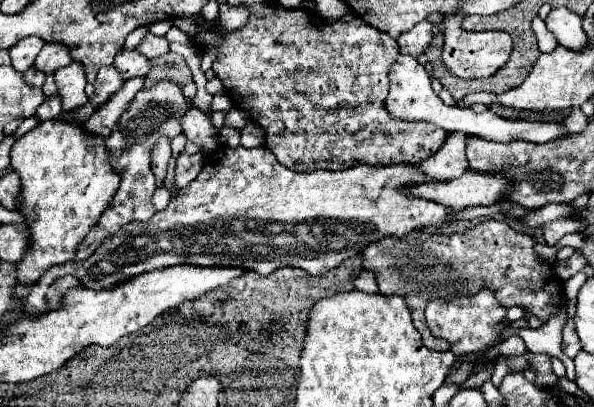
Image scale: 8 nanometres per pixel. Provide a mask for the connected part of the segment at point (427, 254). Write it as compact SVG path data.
M487 220L479 226L475 226L473 230L467 230L463 234L429 234L425 230L413 230L403 238L383 238L381 242L373 242L371 246L367 246L363 250L363 268L375 274L377 286L381 294L397 294L403 296L407 302L407 308L411 310L413 316L413 324L415 328L421 332L423 336L423 344L429 350L437 350L437 352L447 352L449 344L435 338L429 328L425 326L425 306L429 300L437 300L437 298L453 298L453 296L471 296L475 292L481 290L481 286L489 286L489 290L493 290L493 294L497 294L497 302L501 302L501 306L519 306L523 308L527 314L539 318L541 324L545 324L559 308L559 304L565 300L565 282L561 278L557 278L557 272L553 270L553 266L549 262L543 262L537 258L535 250L535 240L527 234L515 232L507 222L497 222L497 220Z

